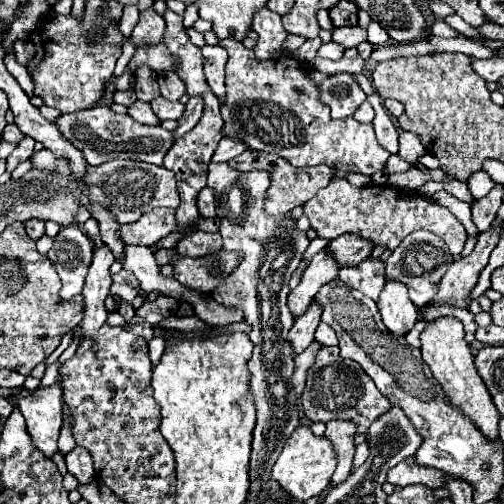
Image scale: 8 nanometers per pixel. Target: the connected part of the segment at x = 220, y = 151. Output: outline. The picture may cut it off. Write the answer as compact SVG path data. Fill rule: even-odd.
M223 137L219 141L219 147L213 155L213 163L223 163L223 161L231 161L235 159L239 153L247 151L247 145L241 139L231 139L231 137Z

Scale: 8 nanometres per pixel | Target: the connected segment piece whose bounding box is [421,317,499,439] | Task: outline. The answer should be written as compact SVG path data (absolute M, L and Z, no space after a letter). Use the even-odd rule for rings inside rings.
M439 317L431 321L425 331L421 333L421 353L423 361L429 365L435 379L441 383L441 387L447 393L447 399L463 409L467 417L473 419L473 423L487 435L489 439L497 439L497 423L499 423L499 411L493 405L493 399L483 383L483 379L477 373L477 367L473 363L471 347L465 341L463 323L455 317Z

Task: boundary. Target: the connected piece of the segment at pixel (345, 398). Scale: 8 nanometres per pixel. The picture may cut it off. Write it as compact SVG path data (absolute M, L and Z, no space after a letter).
M323 347L317 353L315 365L307 373L307 385L301 395L301 405L305 415L311 421L331 421L331 419L349 419L357 423L357 433L367 433L369 425L389 411L391 403L385 395L379 393L371 377L351 359L343 359L339 355L339 347Z

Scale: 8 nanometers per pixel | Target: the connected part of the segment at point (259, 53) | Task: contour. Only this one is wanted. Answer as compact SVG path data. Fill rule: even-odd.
M267 7L259 9L253 15L253 25L251 29L259 35L253 53L259 61L267 61L267 59L275 59L281 55L281 45L287 37L287 31L281 25L281 17L273 11L269 11Z

